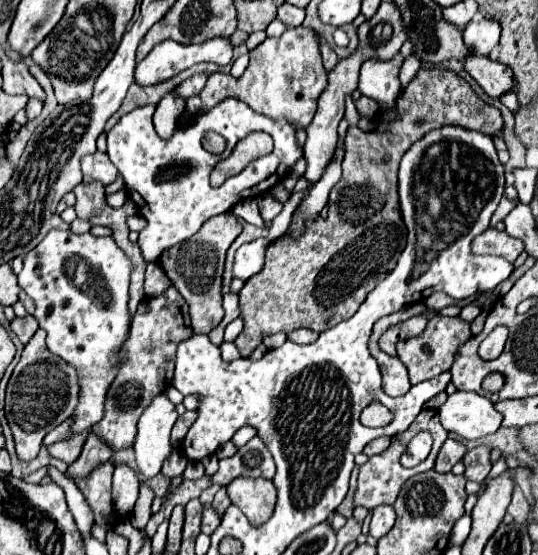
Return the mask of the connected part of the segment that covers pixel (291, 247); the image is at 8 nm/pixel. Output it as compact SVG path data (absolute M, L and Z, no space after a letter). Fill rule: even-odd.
M420 69L418 75L414 77L414 81L400 93L400 97L398 97L396 101L398 112L396 125L392 123L386 131L384 131L384 129L376 129L374 133L362 133L360 127L350 127L350 129L348 129L346 143L344 143L344 145L346 145L346 153L344 153L344 159L342 159L342 179L340 183L352 184L354 187L344 187L344 185L340 187L340 185L336 185L336 201L330 201L330 215L328 215L326 219L322 219L320 215L318 215L316 219L312 219L312 223L308 223L308 227L304 227L304 235L300 235L300 239L288 239L288 235L284 235L284 237L272 241L272 243L268 245L268 251L266 251L264 269L262 269L258 275L250 277L250 279L244 283L244 287L240 289L240 293L238 293L238 297L240 297L240 309L242 309L240 317L244 319L244 331L236 337L234 343L236 343L238 351L242 353L242 357L248 357L248 355L256 349L256 345L262 343L262 337L264 337L266 333L278 333L278 331L290 333L290 331L294 331L294 329L298 329L298 327L306 327L306 329L312 329L312 331L316 331L316 333L322 333L322 331L330 329L332 325L338 325L340 321L350 319L350 317L358 311L358 307L364 303L366 295L392 271L392 267L396 265L396 261L398 261L398 257L400 257L400 251L404 251L404 243L406 243L406 227L404 227L404 221L402 221L402 215L400 215L398 191L396 191L396 189L398 189L398 187L396 187L396 181L398 181L398 177L396 177L396 175L398 175L398 163L400 163L404 151L406 151L416 139L420 139L426 131L434 129L434 127L442 127L442 125L446 125L446 123L460 125L460 127L466 127L466 129L476 129L476 131L482 131L482 133L486 133L486 135L498 135L498 131L502 129L500 111L498 111L496 107L484 103L484 101L472 91L472 87L470 87L470 99L468 99L468 87L470 87L470 85L468 85L462 77L458 77L454 71L446 71L446 69ZM358 186L360 186L360 213L358 213L358 207L356 207L356 205L358 205ZM352 189L354 189L354 195L356 195L356 201L354 201L354 203L352 203Z

